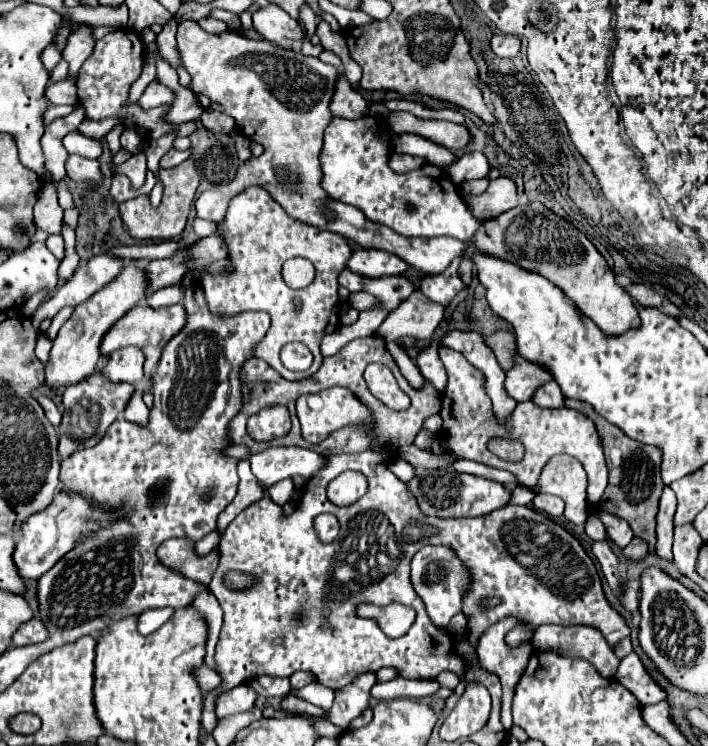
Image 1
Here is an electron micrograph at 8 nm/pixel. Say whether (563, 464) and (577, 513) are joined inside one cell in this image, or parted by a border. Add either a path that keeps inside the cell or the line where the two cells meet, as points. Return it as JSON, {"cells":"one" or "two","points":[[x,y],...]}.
{"cells":"one","points":[[568,486]]}

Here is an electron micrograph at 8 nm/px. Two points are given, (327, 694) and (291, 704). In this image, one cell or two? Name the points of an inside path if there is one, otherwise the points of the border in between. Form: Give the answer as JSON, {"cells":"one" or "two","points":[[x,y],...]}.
{"cells":"two","points":[[293,692],[299,698],[313,703],[315,706],[319,706],[319,708],[326,711]]}

